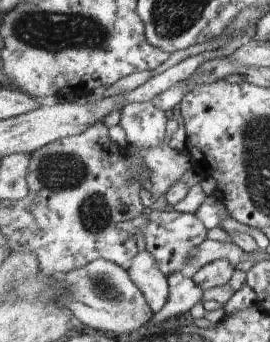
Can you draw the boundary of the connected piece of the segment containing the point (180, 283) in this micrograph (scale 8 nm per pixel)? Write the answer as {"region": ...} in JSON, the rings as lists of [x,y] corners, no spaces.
{"region":[[[180,271],[168,276],[170,295],[167,304],[158,312],[154,313],[151,323],[161,324],[169,318],[183,316],[203,300],[203,287],[195,282],[193,277],[187,277]]]}

